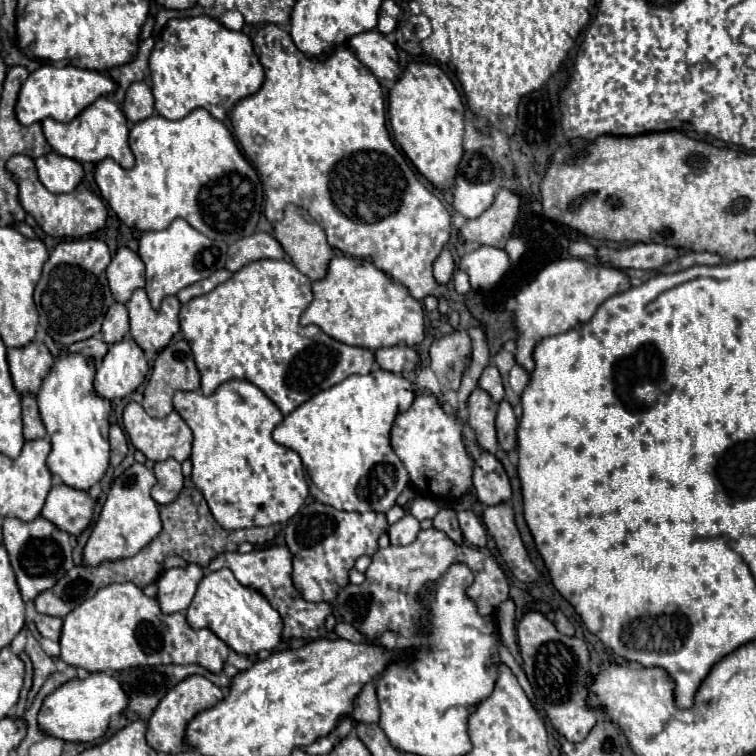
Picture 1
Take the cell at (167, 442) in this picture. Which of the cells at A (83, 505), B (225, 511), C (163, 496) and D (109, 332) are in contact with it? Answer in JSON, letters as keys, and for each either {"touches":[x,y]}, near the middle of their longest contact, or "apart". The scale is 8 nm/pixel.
{"A":"apart","B":{"touches":[188,427]},"C":{"touches":[169,457]},"D":"apart"}

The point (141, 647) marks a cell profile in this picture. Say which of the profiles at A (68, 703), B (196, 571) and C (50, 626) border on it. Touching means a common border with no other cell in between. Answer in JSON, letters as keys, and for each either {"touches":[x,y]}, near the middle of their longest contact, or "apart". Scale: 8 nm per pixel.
{"A":{"touches":[102,671]},"B":{"touches":[166,613]},"C":{"touches":[60,630]}}

